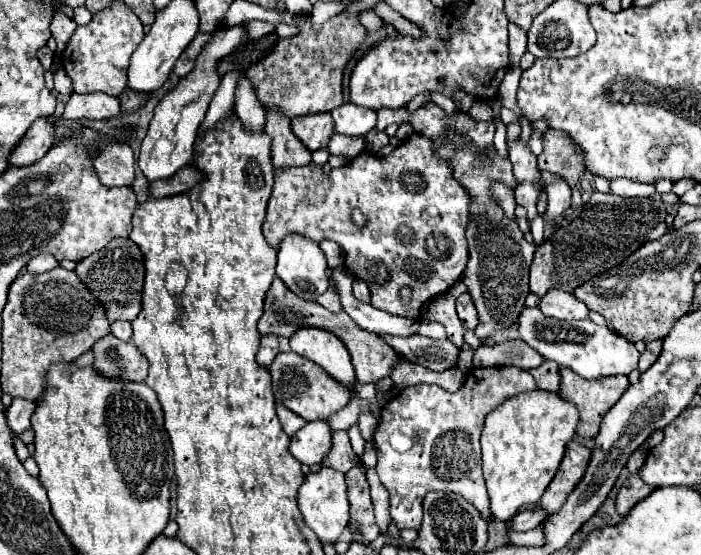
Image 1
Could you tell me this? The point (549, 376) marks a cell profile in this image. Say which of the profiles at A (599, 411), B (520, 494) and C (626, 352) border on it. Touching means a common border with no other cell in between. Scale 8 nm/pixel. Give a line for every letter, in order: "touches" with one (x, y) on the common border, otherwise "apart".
A: touches (560, 379)
B: touches (546, 390)
C: touches (553, 362)

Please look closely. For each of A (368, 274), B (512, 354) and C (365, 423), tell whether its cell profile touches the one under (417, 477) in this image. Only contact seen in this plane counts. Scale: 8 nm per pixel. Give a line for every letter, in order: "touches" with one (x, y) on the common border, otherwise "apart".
A: apart
B: touches (501, 365)
C: touches (375, 428)

